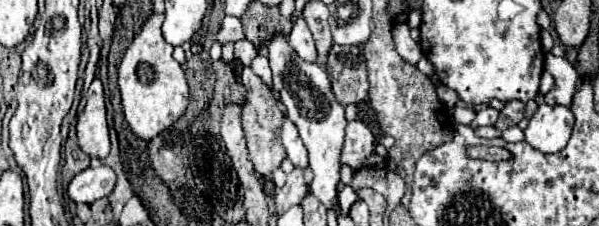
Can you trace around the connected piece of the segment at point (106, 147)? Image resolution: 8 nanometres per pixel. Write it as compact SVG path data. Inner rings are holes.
M99 78L91 82L87 90L87 104L77 118L77 144L85 154L99 160L103 160L111 150L105 114L105 96Z

